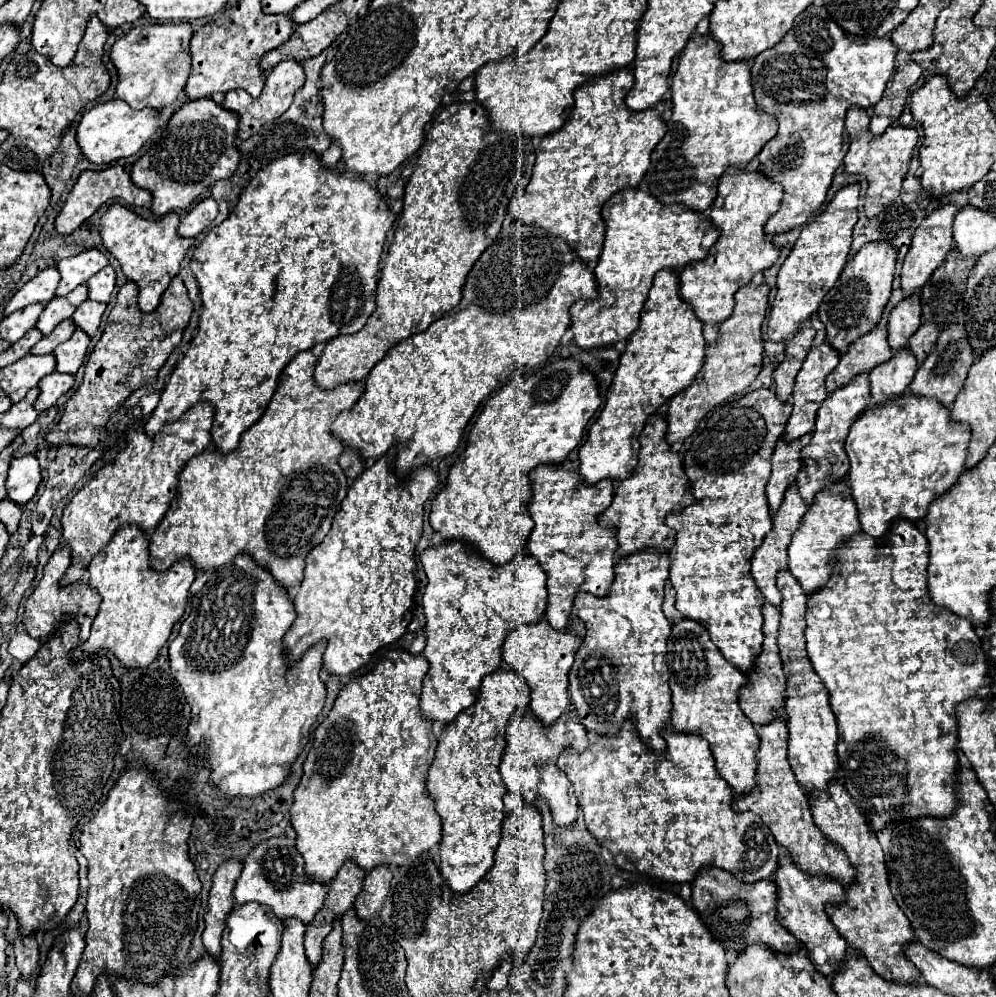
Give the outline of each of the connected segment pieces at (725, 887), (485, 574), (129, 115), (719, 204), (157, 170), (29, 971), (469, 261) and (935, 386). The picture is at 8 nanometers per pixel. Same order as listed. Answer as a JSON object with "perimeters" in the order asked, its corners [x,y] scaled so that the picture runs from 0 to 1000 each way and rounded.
{"perimeters":[[[[705,872],[695,886],[695,908],[715,940],[733,956],[743,956],[757,946],[767,946],[783,956],[799,956],[805,950],[803,944],[791,936],[791,932],[785,930],[779,920],[781,890],[775,882],[745,886],[727,872]]],[[[464,543],[432,549],[422,557],[422,563],[430,579],[424,602],[428,617],[426,659],[432,665],[422,697],[422,713],[424,719],[450,727],[460,715],[478,705],[484,681],[502,671],[508,637],[522,627],[546,621],[548,577],[530,553],[520,555],[510,567],[496,569]]],[[[112,99],[112,101],[100,103],[100,105],[92,107],[90,111],[86,111],[78,123],[76,139],[82,149],[82,155],[96,165],[137,155],[145,147],[145,143],[157,133],[159,117],[161,117],[161,109],[153,109],[153,107],[151,109],[133,109],[122,99]]],[[[731,170],[721,184],[721,198],[713,208],[713,224],[723,232],[721,242],[713,248],[707,262],[691,266],[683,272],[683,300],[693,304],[697,316],[705,324],[723,326],[737,310],[737,294],[751,286],[759,274],[773,270],[783,252],[769,242],[767,226],[781,212],[785,202],[785,186],[765,178],[761,172]]],[[[197,99],[187,103],[173,115],[161,139],[153,149],[133,165],[133,184],[153,194],[155,216],[167,216],[175,210],[189,210],[217,182],[229,180],[241,161],[237,149],[241,115],[225,109],[213,99]]],[[[18,940],[14,946],[16,968],[22,976],[22,982],[32,982],[38,974],[38,946],[34,940]]],[[[458,101],[438,115],[420,151],[414,178],[406,190],[404,214],[398,222],[396,240],[380,280],[378,310],[365,330],[355,336],[337,338],[325,348],[315,372],[315,382],[321,390],[329,392],[343,384],[359,384],[367,380],[373,368],[384,362],[398,344],[428,332],[432,324],[446,318],[460,306],[470,272],[502,234],[504,222],[508,218],[508,206],[512,204],[514,196],[524,192],[532,182],[538,145],[540,143],[536,143],[532,137],[522,141],[522,137],[490,131],[490,117],[486,117],[486,111],[482,105],[478,105],[478,101]]],[[[960,324],[952,330],[948,330],[942,338],[940,350],[932,356],[932,360],[928,364],[924,364],[916,384],[914,384],[914,394],[920,398],[932,398],[932,400],[940,400],[944,402],[944,406],[954,408],[962,396],[962,392],[968,386],[970,374],[974,370],[974,366],[978,364],[976,358],[976,348],[972,346],[970,338],[968,338],[968,326]]]]}

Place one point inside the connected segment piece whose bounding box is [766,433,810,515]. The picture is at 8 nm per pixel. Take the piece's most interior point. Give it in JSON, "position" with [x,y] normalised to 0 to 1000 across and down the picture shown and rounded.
{"position":[789,461]}

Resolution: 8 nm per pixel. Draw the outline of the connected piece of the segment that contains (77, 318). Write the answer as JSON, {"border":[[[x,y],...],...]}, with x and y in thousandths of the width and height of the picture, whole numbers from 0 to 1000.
{"border":[[[86,300],[86,302],[76,310],[76,314],[72,316],[72,322],[74,322],[84,334],[88,334],[90,338],[94,338],[94,334],[96,334],[98,328],[100,328],[104,310],[106,310],[104,304]]]}

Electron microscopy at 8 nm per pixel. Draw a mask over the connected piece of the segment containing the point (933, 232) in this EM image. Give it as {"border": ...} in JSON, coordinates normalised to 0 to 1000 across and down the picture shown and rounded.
{"border":[[[946,206],[944,210],[940,210],[938,214],[934,214],[920,230],[918,238],[916,238],[916,246],[908,258],[908,266],[906,266],[906,274],[904,274],[904,286],[906,286],[906,294],[910,298],[924,294],[924,290],[930,286],[932,278],[948,264],[950,254],[956,250],[956,222],[960,216],[960,208],[958,206]]]}

